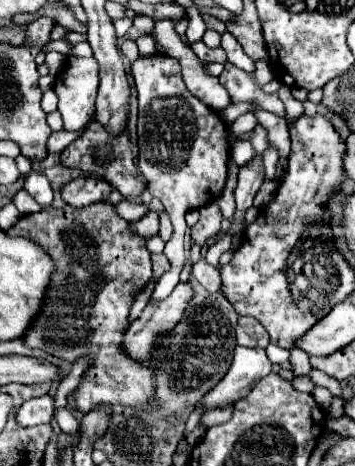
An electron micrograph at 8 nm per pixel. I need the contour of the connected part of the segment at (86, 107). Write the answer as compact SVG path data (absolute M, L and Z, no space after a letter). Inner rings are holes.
M69 57L65 69L57 75L53 85L53 91L59 97L59 113L63 115L63 123L67 131L79 131L87 127L87 123L91 121L91 115L95 113L97 87L99 87L99 63L93 57L89 59Z

